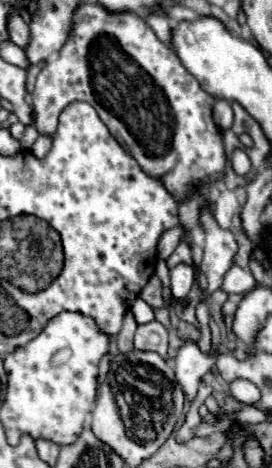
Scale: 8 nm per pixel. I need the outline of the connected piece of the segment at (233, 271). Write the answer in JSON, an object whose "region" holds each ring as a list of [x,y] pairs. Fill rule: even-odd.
{"region":[[[232,265],[228,269],[228,273],[224,275],[224,281],[222,281],[220,289],[224,293],[228,293],[228,295],[230,293],[248,293],[248,291],[254,289],[254,285],[256,285],[256,281],[254,281],[250,271],[246,271],[246,269],[238,267],[238,265]]]}

